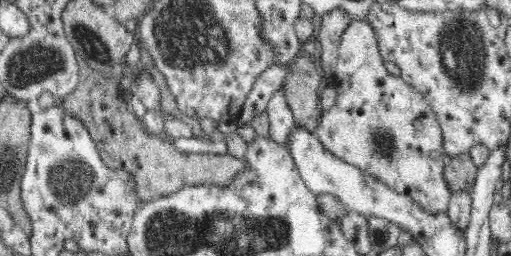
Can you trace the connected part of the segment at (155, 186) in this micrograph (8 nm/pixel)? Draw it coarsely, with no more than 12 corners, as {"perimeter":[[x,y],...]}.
{"perimeter":[[78,58],[61,101],[141,203],[227,186],[247,159],[180,152],[129,111],[114,77]]}

